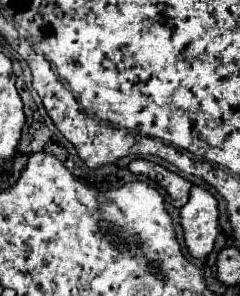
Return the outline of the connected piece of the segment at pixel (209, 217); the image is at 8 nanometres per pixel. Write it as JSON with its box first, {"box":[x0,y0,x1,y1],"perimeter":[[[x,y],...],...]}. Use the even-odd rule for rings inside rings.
{"box":[180,187,218,257],"perimeter":[[[192,187],[190,201],[180,209],[184,239],[194,257],[206,257],[218,237],[218,201],[204,187]]]}

